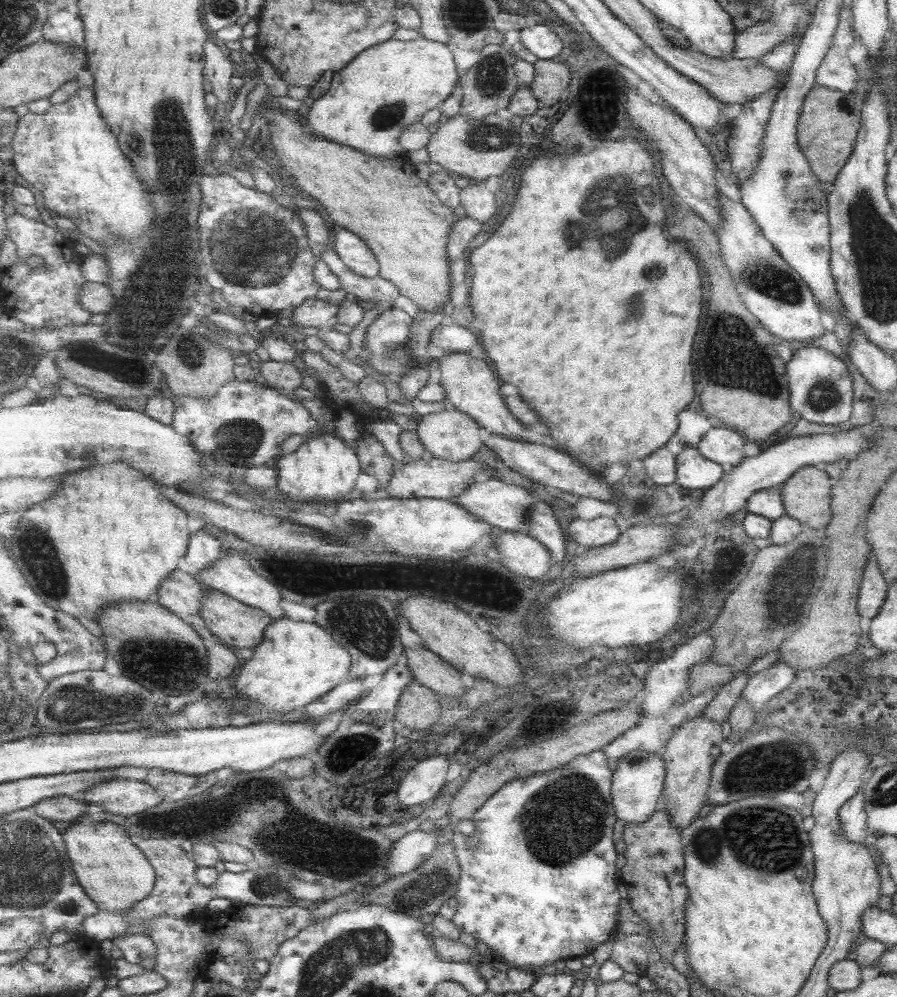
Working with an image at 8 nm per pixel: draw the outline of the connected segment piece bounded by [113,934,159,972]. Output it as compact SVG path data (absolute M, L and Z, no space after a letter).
M129 936L129 938L121 938L121 940L113 940L115 948L119 948L123 952L123 960L137 964L137 966L145 966L149 968L149 972L153 972L157 968L157 946L153 944L153 940L149 936Z

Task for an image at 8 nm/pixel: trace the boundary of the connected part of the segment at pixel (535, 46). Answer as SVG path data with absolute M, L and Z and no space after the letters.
M529 24L527 28L523 28L521 42L539 60L553 60L563 50L563 40L559 38L559 34L543 24L537 24L537 26Z

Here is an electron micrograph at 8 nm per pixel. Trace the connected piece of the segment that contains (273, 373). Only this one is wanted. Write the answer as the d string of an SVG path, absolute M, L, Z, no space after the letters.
M263 362L261 376L267 380L267 386L275 386L277 390L285 390L293 394L303 384L303 374L291 362Z

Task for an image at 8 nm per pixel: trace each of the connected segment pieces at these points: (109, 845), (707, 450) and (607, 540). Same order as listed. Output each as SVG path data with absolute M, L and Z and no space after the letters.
M73 822L69 830L63 830L73 872L79 886L91 896L99 906L99 912L123 914L129 912L135 904L149 898L157 884L157 872L147 854L137 846L137 840L131 840L129 832L113 822Z
M711 428L697 446L709 462L719 466L729 464L731 468L739 464L739 448L743 448L743 438L739 440L737 432L725 428Z
M597 518L597 520L571 520L569 526L569 538L583 548L601 548L611 546L615 540L619 540L621 528L617 526L615 518Z

